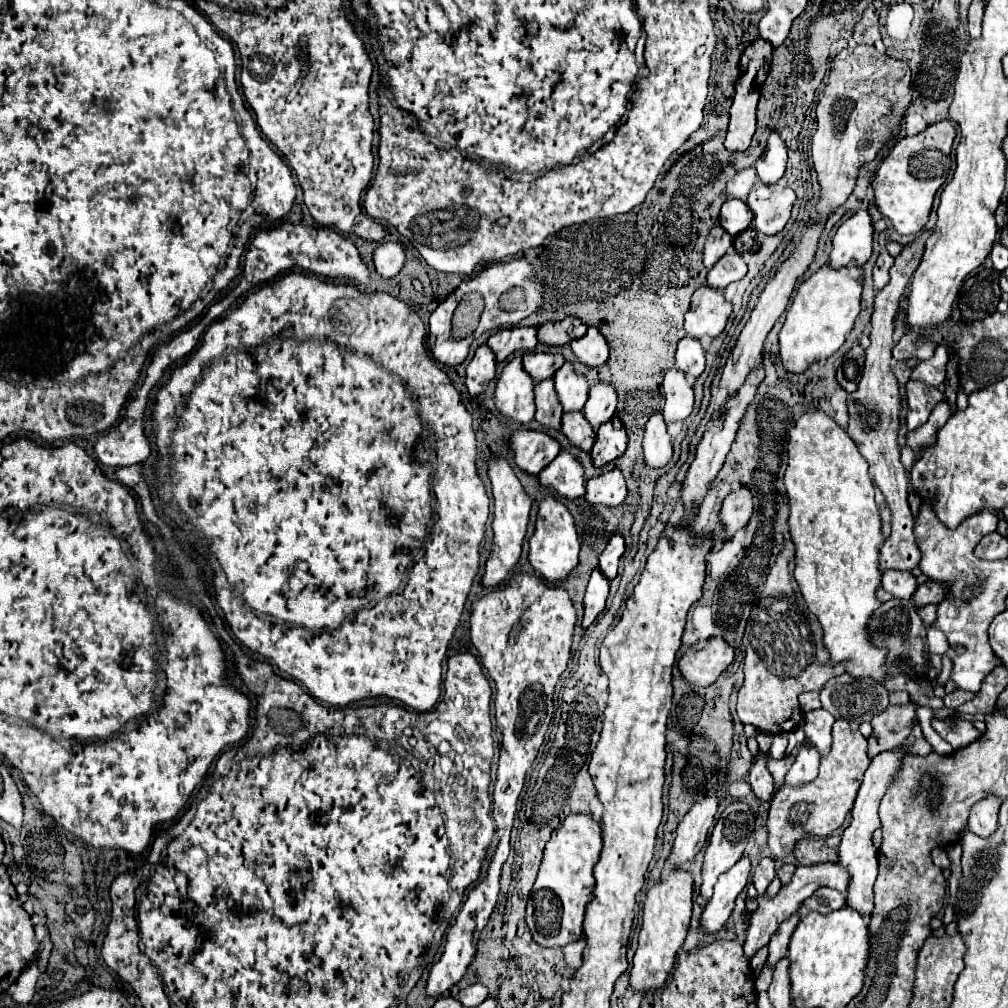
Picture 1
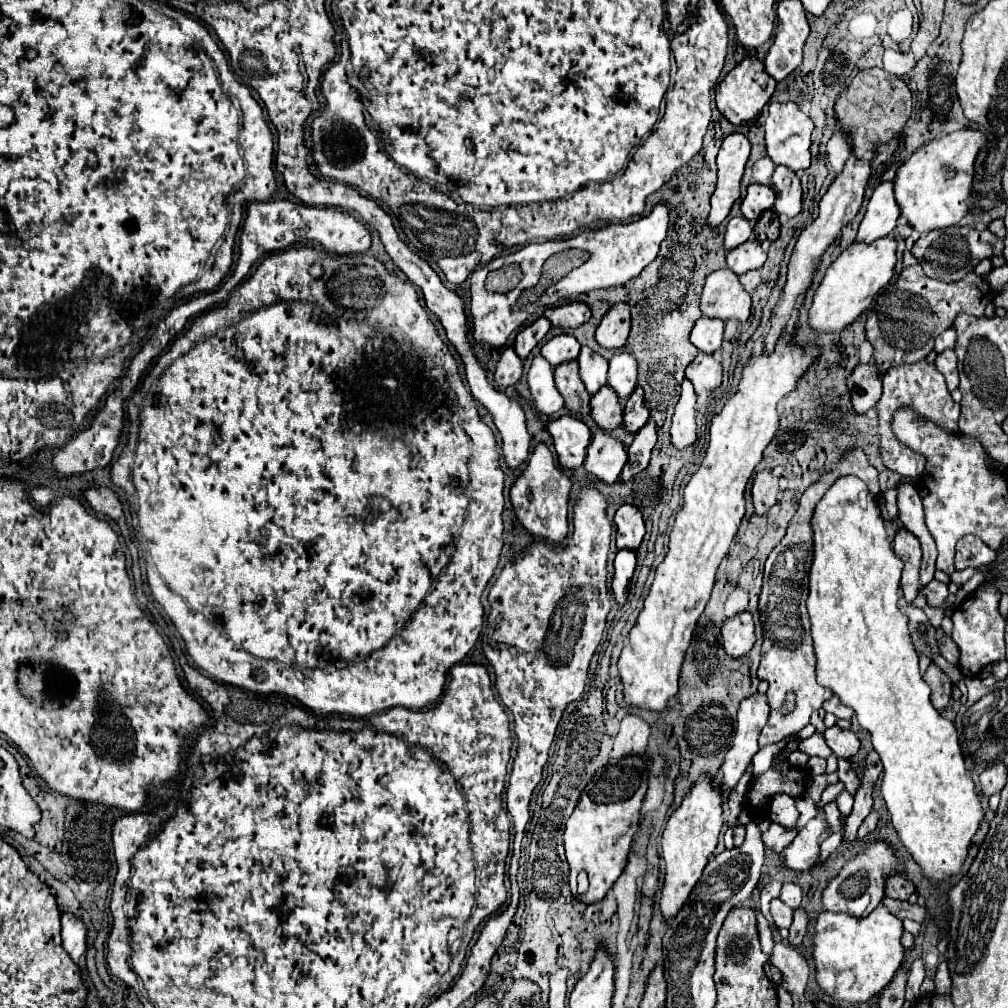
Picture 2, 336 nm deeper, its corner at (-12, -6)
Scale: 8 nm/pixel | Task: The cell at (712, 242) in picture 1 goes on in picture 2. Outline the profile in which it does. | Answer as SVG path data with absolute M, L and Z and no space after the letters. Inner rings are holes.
M742 215L730 219L728 227L726 227L726 235L724 235L724 249L730 251L730 249L746 243L750 235L752 235L752 225Z

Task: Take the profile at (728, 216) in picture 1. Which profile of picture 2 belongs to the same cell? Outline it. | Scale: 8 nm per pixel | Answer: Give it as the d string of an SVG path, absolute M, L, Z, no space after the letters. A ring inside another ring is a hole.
M750 185L748 193L740 205L742 215L750 221L750 225L754 225L760 215L768 209L772 209L774 205L774 191L766 185Z

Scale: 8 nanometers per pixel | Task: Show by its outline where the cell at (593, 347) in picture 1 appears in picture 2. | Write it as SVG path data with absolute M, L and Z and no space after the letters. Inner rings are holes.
M614 305L596 329L596 343L604 349L622 349L630 331L630 311L626 305Z

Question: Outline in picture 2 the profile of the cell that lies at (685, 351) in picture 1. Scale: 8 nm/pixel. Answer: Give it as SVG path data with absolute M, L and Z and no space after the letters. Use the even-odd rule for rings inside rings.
M702 317L694 325L690 341L692 341L692 345L696 345L698 351L702 351L706 355L714 355L722 345L722 333L724 333L722 321Z

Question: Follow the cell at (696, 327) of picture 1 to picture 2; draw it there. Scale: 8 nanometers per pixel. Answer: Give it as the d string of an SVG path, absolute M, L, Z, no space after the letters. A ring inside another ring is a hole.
M730 269L708 275L702 291L702 315L722 321L746 321L750 317L750 295Z

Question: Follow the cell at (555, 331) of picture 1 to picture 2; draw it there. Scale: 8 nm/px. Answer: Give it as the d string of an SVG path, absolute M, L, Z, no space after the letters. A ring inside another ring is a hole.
M570 303L570 305L546 309L544 317L552 323L552 327L576 329L576 327L584 325L590 319L590 309L584 303Z

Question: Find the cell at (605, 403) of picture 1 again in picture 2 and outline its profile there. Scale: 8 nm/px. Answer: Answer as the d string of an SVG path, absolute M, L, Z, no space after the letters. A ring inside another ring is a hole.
M618 353L610 359L608 385L616 391L618 399L628 399L636 389L636 359L630 353Z

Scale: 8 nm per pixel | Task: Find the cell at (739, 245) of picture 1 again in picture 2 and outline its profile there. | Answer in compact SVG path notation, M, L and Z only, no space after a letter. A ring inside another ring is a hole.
M770 209L766 213L762 213L762 217L758 219L758 223L754 225L754 233L758 241L776 241L778 233L780 233L780 223L778 223L778 215Z

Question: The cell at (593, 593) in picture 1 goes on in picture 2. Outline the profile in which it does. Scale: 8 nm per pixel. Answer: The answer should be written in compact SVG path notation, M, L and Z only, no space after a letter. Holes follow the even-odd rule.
M618 551L616 561L614 561L614 577L612 577L612 593L616 603L622 607L626 597L628 597L628 583L632 579L634 567L636 567L636 553L634 551Z

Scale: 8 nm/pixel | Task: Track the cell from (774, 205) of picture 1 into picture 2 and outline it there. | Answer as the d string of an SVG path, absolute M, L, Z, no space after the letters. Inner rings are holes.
M776 167L770 179L770 187L776 193L774 211L778 215L796 217L802 209L802 187L800 187L800 179L796 177L796 173L786 167Z

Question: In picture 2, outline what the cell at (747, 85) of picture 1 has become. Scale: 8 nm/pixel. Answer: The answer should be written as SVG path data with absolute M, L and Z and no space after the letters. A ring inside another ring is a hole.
M730 133L724 137L718 153L718 187L712 195L712 209L708 215L708 225L716 227L726 219L730 207L740 195L740 179L744 165L750 155L750 141L744 133Z

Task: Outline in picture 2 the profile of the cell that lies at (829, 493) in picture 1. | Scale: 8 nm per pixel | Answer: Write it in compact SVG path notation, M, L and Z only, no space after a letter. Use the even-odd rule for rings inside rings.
M844 475L832 483L810 519L814 559L810 567L808 615L812 621L814 651L818 657L818 685L832 689L840 701L856 711L858 723L870 731L872 745L884 765L882 797L902 845L922 867L924 877L940 883L960 871L968 845L984 817L972 779L966 775L964 757L952 721L944 719L930 703L930 687L918 671L918 655L908 635L906 615L898 609L900 573L904 561L894 553L884 529L876 497L858 477Z

